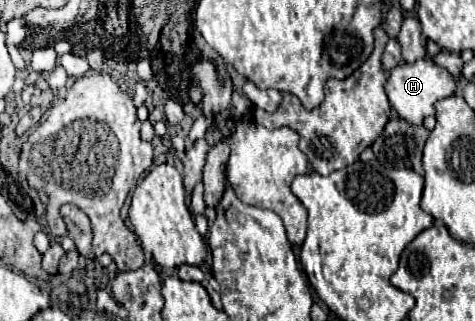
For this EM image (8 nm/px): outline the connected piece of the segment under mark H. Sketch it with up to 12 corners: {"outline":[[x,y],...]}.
{"outline":[[431,59],[401,63],[385,85],[399,117],[421,125],[455,93]]}

